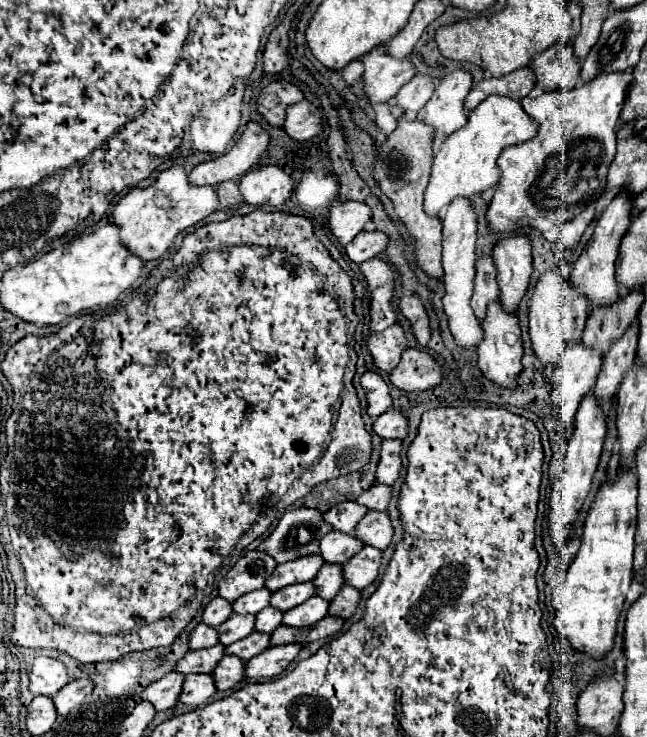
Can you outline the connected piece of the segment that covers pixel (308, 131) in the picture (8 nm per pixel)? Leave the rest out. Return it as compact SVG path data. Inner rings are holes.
M304 100L288 108L284 130L294 140L310 140L322 132L322 114L320 108Z

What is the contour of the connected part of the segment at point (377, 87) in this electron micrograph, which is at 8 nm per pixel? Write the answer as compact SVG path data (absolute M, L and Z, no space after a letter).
M374 46L374 50L362 56L364 62L362 78L368 100L372 104L390 100L416 74L410 56L394 58L384 48L386 46Z

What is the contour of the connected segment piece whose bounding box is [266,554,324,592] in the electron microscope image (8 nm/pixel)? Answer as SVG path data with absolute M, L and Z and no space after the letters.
M320 554L302 556L302 558L296 558L296 560L284 562L274 570L272 578L266 582L266 588L270 588L274 592L274 590L280 590L280 588L290 586L290 584L308 582L308 580L316 578L322 564L324 564L324 558Z

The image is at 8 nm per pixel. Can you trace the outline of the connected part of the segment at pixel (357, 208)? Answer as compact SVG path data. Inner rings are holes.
M334 202L330 210L330 228L342 246L352 242L372 220L372 210L364 202Z

